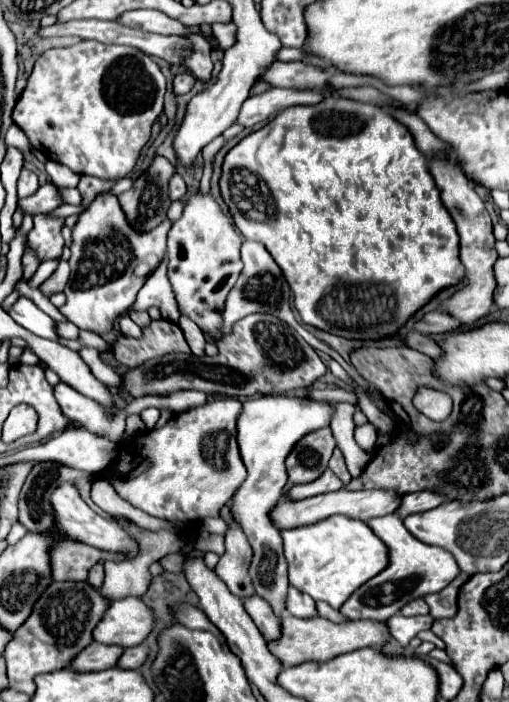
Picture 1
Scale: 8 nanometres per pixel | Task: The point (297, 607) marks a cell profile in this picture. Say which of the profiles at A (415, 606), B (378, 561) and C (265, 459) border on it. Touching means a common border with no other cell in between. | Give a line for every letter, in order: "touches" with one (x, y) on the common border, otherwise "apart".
A: apart
B: touches (303, 592)
C: touches (285, 599)

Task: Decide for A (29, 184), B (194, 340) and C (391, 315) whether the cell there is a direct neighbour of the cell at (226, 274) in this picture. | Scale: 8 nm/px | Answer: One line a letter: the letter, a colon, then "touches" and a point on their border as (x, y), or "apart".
A: apart
B: touches (195, 323)
C: touches (235, 226)

